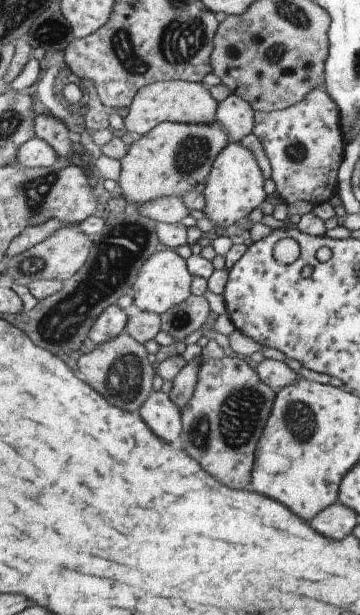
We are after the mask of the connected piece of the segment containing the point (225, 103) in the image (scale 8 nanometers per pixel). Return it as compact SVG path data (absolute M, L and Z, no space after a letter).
M231 94L216 104L215 119L227 138L237 143L252 132L254 112L247 102Z

